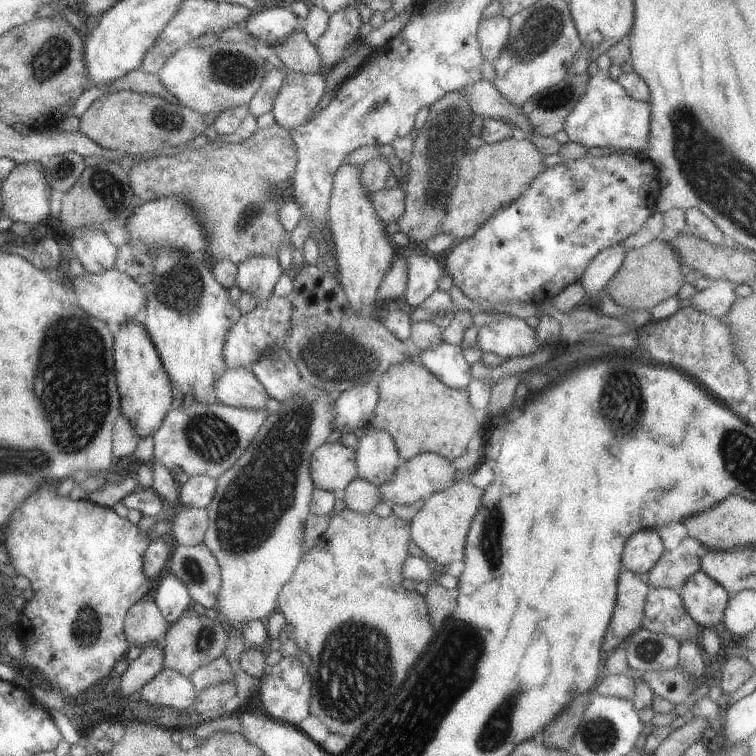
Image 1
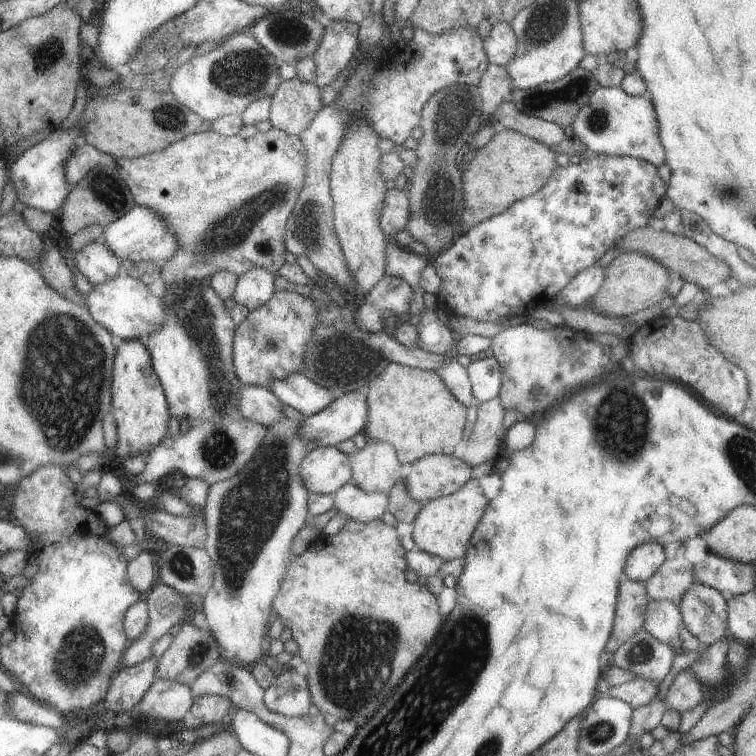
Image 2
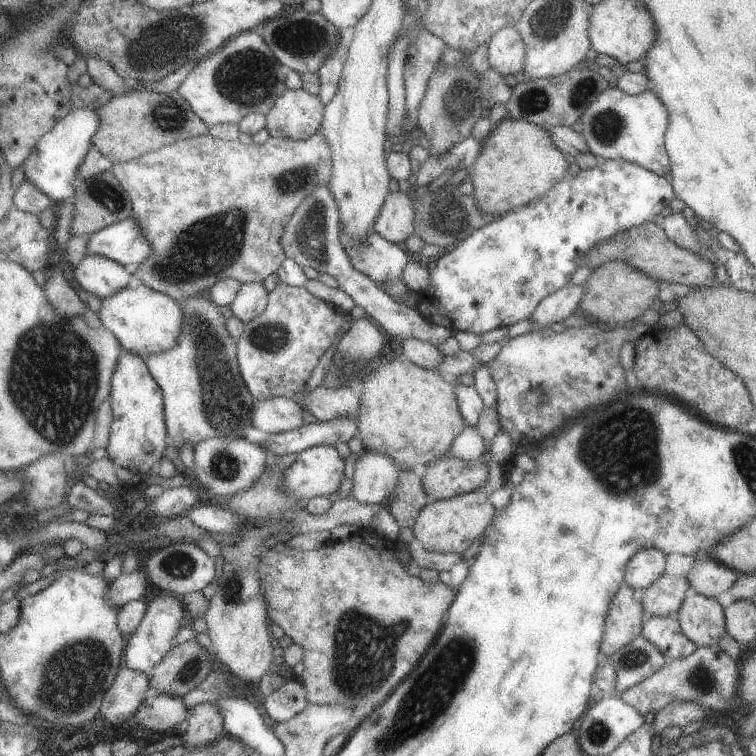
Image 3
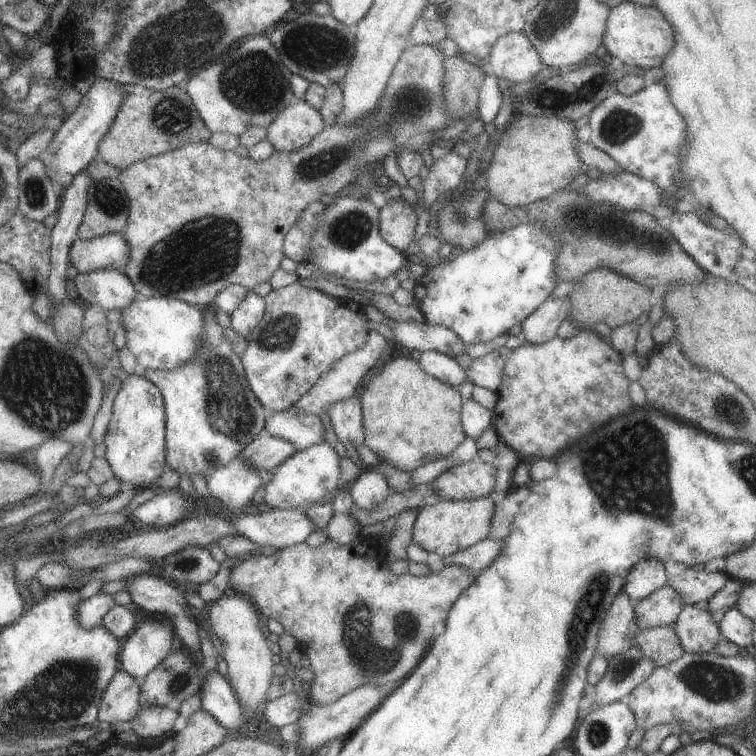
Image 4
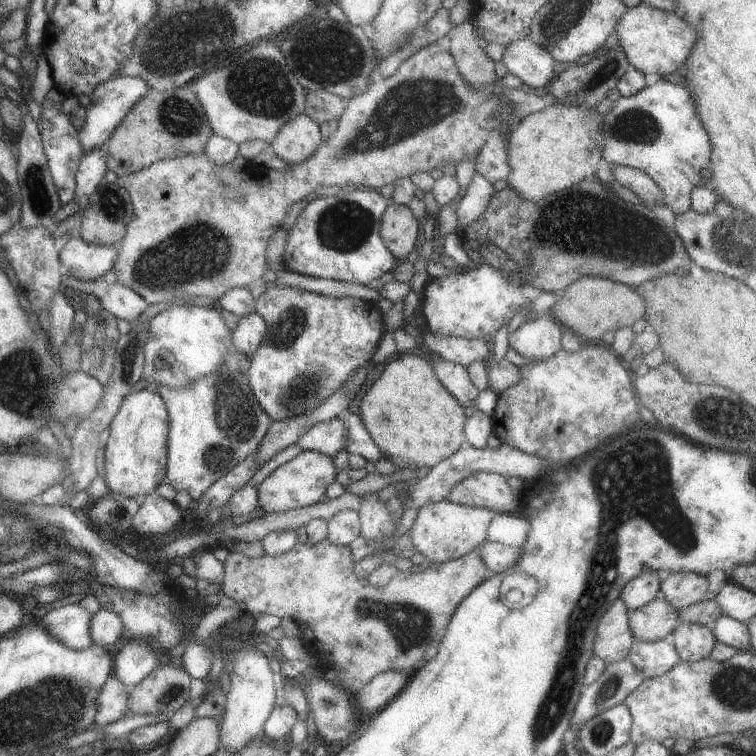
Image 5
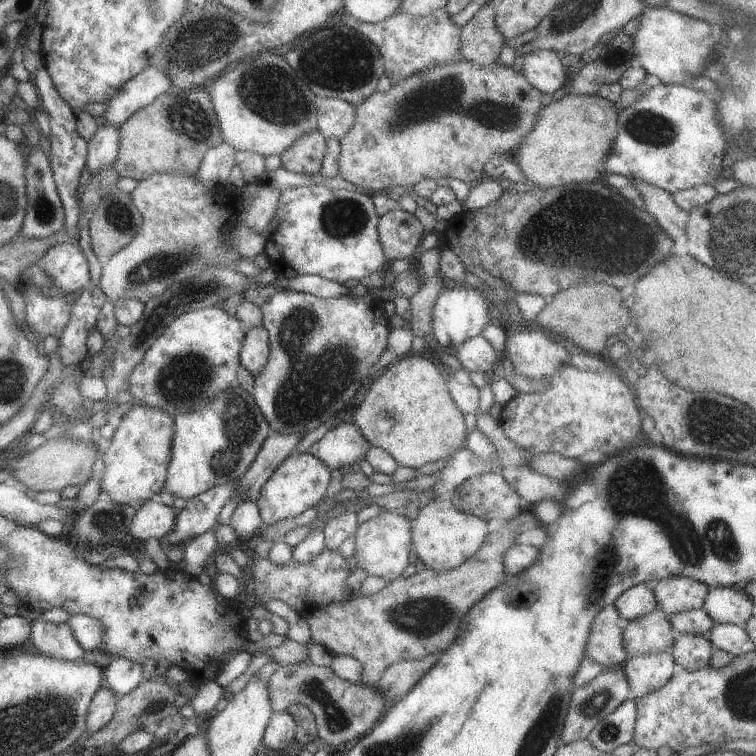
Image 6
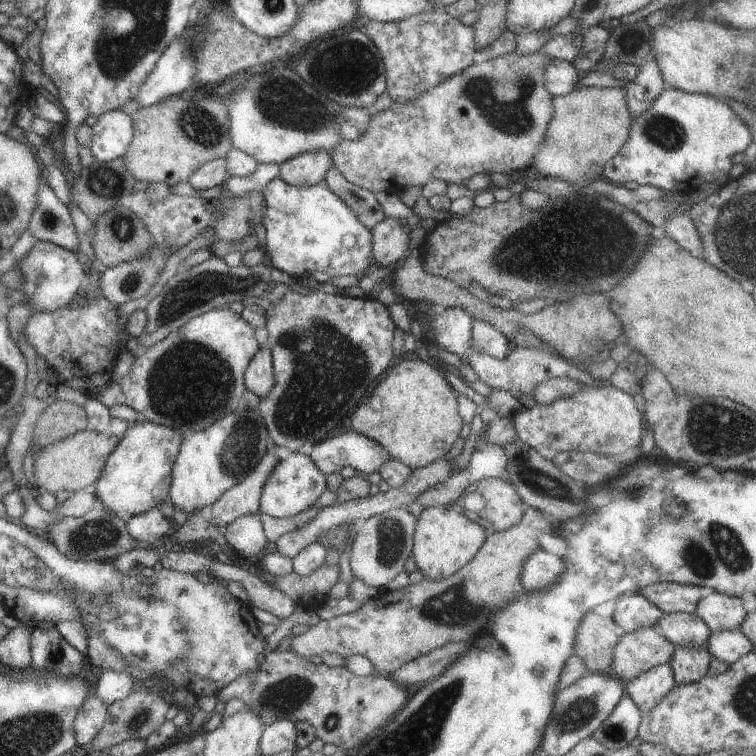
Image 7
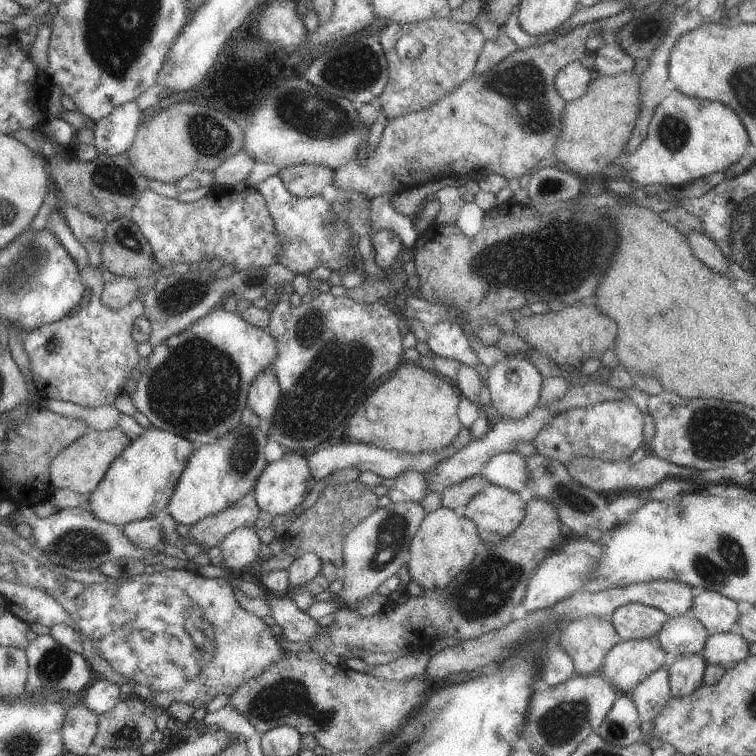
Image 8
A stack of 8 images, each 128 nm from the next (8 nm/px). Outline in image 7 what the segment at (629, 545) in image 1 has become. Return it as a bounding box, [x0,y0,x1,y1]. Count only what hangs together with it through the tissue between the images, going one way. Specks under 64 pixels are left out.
[613,592,662,633]

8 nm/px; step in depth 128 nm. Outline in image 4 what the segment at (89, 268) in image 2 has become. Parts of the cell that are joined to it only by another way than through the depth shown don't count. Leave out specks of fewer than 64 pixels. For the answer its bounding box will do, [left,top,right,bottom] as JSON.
[75,269,138,310]

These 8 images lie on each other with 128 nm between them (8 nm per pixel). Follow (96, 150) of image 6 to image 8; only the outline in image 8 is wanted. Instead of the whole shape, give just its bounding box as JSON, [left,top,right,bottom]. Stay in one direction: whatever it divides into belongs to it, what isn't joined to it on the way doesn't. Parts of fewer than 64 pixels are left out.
[93,100,143,156]

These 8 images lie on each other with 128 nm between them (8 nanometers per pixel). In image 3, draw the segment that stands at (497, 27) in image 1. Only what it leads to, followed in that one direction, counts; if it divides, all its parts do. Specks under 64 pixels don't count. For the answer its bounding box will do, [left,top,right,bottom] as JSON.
[487,27,527,76]

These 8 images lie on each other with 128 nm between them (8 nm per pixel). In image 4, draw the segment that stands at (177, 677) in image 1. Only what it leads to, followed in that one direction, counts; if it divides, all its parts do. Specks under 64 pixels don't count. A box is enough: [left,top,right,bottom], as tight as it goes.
[131,706,178,738]

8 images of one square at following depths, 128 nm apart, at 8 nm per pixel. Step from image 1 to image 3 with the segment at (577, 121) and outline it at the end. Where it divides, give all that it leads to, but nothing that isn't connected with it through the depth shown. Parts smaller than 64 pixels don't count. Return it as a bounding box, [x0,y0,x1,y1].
[581,87,671,176]

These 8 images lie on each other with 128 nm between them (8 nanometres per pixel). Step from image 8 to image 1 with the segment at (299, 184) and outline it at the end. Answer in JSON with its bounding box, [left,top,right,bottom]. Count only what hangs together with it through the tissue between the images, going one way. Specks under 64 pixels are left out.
[273,72,325,131]

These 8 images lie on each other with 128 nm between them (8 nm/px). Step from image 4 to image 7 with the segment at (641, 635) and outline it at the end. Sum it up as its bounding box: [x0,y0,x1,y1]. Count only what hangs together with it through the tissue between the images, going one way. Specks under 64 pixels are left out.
[624,661,674,714]

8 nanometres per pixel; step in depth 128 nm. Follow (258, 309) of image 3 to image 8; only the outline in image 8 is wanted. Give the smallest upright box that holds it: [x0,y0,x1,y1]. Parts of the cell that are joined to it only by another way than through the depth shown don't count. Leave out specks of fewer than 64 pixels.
[247,367,280,436]

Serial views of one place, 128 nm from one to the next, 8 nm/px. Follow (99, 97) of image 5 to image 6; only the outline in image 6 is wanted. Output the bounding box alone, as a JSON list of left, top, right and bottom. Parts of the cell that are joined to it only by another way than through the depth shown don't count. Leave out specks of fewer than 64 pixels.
[106,65,172,127]

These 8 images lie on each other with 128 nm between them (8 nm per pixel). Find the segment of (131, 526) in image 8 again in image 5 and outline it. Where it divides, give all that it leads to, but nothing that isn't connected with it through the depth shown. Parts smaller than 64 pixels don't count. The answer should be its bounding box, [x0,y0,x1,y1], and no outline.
[133,491,182,535]

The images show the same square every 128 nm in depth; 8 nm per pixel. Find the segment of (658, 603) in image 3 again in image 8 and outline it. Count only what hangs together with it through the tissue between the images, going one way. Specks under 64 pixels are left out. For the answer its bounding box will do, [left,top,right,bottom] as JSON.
[600,639,666,694]

